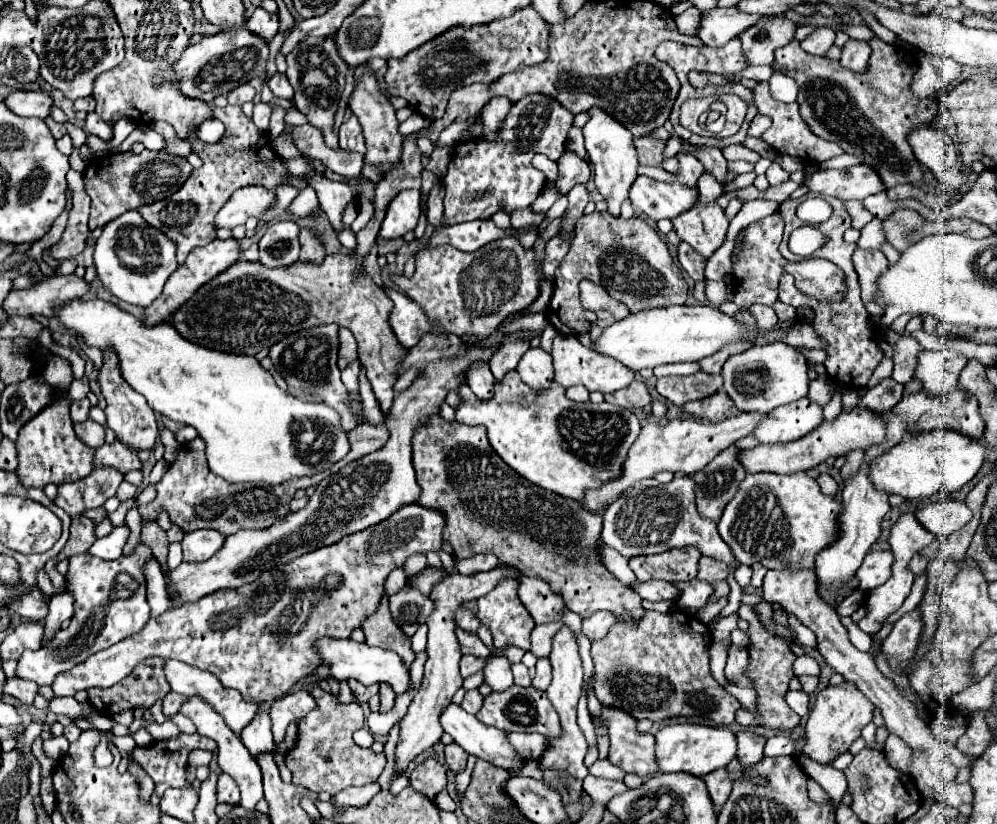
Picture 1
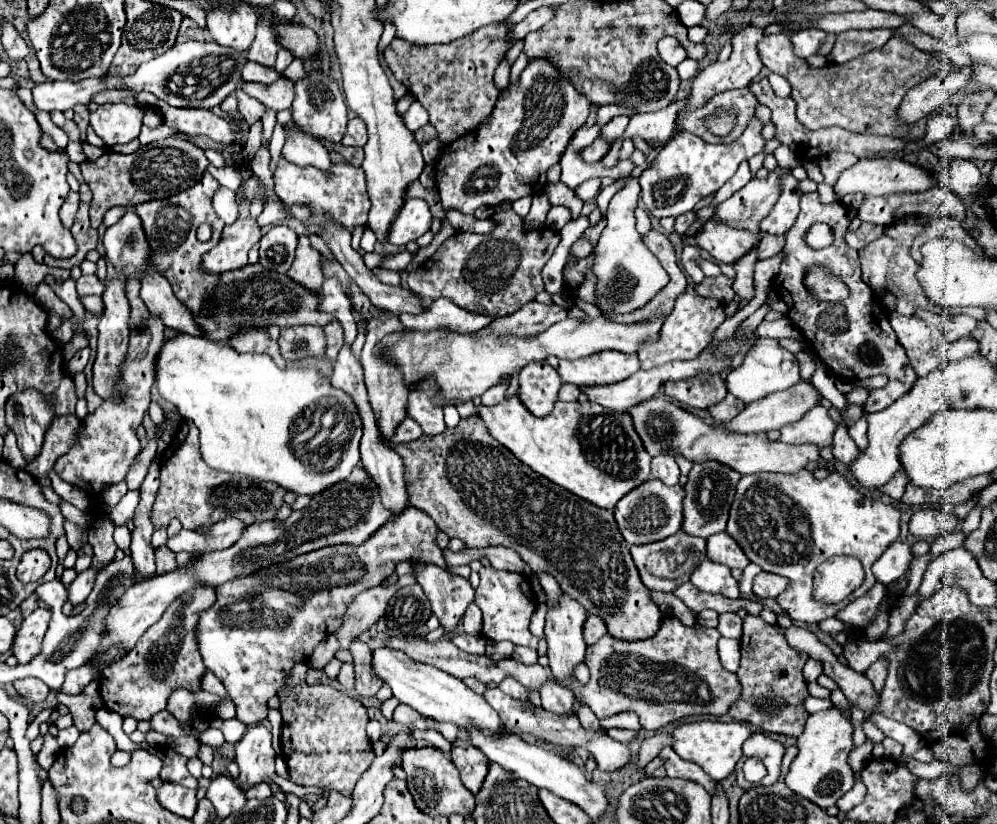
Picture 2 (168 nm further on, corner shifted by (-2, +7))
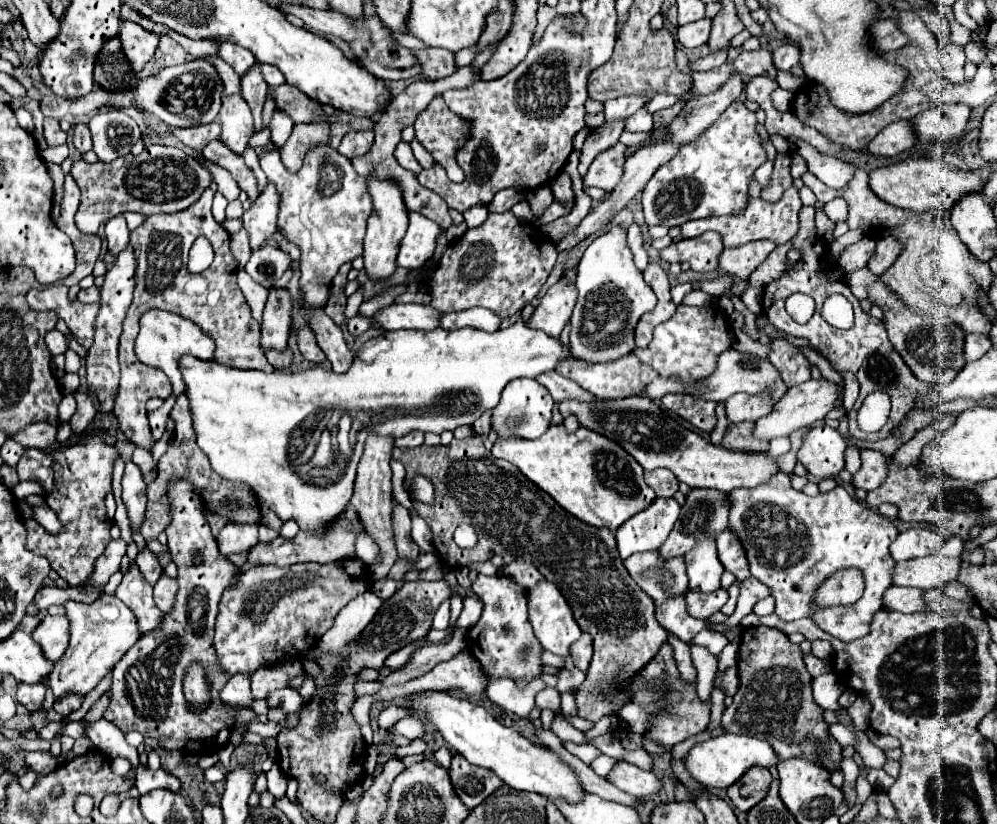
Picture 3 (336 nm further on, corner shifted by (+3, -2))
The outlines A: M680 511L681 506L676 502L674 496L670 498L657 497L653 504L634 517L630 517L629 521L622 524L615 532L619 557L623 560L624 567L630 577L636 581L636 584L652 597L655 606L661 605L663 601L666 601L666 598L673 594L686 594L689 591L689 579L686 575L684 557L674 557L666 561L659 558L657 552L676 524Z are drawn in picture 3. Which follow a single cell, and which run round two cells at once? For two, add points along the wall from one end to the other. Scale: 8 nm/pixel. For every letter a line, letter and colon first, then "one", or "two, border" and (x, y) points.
A: two, border (656, 551), (635, 552), (623, 560)

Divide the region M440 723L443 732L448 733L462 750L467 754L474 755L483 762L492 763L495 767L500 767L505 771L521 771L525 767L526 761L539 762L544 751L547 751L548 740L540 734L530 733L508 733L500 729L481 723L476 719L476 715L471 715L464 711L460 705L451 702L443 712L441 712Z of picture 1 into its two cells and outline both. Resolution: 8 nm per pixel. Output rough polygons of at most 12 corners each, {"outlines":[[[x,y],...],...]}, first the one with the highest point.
{"outlines":[[[451,702],[443,732],[467,754],[515,773],[525,757],[506,732]],[[506,732],[527,762],[539,762],[547,751],[543,735]]]}

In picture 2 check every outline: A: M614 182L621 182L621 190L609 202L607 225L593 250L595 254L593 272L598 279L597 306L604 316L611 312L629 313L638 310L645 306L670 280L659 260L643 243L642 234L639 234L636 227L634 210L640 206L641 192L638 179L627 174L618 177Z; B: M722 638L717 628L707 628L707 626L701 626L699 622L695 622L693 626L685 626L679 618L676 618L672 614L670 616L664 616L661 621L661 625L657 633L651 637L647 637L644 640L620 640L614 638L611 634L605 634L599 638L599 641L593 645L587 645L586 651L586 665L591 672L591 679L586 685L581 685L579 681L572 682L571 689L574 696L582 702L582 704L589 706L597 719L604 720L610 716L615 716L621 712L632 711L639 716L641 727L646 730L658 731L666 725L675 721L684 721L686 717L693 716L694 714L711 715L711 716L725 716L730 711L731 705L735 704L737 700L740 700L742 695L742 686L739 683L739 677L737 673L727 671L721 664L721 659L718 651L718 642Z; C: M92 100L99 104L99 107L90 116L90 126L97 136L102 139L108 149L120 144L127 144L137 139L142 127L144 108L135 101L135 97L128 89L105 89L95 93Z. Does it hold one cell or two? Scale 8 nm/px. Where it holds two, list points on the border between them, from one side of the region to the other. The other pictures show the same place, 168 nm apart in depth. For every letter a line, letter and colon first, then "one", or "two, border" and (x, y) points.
A: one
B: one
C: two, border (99, 105), (105, 102), (125, 102), (139, 106)

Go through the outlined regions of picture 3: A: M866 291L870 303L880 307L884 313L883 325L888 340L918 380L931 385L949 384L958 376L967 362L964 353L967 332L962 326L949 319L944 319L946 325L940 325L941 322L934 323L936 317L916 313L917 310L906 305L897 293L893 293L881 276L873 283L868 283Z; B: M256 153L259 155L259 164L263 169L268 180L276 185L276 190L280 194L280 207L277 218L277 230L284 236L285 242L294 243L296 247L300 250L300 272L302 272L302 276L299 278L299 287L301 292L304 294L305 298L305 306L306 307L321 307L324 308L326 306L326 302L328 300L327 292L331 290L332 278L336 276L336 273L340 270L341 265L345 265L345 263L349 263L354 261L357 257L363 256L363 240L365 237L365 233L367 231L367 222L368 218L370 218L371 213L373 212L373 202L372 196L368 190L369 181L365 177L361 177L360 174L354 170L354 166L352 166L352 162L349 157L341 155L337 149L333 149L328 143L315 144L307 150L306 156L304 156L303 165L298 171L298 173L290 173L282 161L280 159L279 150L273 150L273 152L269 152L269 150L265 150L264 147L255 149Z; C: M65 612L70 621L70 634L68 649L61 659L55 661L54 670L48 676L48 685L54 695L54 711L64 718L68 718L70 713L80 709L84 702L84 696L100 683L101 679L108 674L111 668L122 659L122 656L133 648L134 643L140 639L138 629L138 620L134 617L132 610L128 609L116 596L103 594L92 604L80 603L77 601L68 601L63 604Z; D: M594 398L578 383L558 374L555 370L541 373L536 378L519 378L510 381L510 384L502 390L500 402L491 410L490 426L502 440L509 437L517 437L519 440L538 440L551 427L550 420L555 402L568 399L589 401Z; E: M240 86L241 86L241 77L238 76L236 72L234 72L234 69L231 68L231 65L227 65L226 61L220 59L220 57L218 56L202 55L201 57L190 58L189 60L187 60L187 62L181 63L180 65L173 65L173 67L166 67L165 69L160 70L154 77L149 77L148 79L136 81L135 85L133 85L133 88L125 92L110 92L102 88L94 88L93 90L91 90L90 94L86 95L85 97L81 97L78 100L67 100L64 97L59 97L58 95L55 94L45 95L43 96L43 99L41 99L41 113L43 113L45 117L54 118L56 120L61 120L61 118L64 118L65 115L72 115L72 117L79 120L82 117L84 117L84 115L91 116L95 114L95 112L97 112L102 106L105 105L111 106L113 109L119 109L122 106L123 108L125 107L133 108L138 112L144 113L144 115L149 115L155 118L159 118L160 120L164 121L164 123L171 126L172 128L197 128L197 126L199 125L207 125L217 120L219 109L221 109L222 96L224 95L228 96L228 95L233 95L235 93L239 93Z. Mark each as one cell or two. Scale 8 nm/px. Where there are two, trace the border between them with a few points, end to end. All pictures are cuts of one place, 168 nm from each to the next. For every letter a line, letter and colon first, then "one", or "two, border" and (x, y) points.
A: one
B: one
C: two, border (83, 696), (69, 693), (56, 703)
D: two, border (534, 378), (546, 389), (555, 401)
E: two, border (196, 58), (203, 58), (213, 66), (221, 81), (224, 94)

